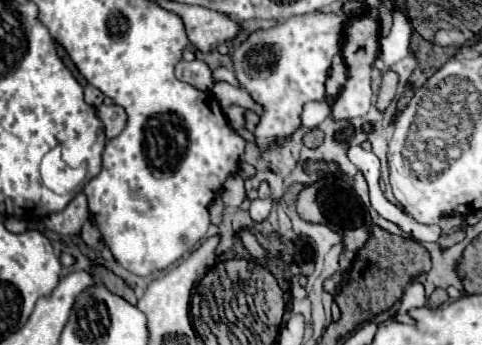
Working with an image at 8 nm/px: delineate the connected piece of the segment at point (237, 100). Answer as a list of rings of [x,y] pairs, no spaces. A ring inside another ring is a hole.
[[[216,82],[214,88],[212,88],[212,94],[216,96],[216,100],[220,102],[222,108],[232,106],[232,104],[238,104],[238,106],[244,106],[244,108],[252,110],[252,112],[258,114],[258,116],[262,116],[262,112],[264,112],[264,108],[262,108],[258,102],[254,102],[252,96],[250,96],[246,90],[234,88],[234,86],[230,86],[228,82]]]

